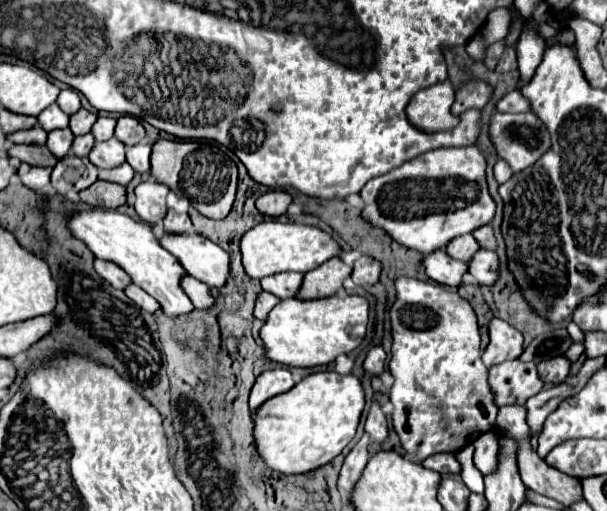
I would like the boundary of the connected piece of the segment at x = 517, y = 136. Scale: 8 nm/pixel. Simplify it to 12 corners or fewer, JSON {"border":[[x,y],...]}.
{"border":[[493,114],[489,138],[513,172],[549,148],[535,114]]}

